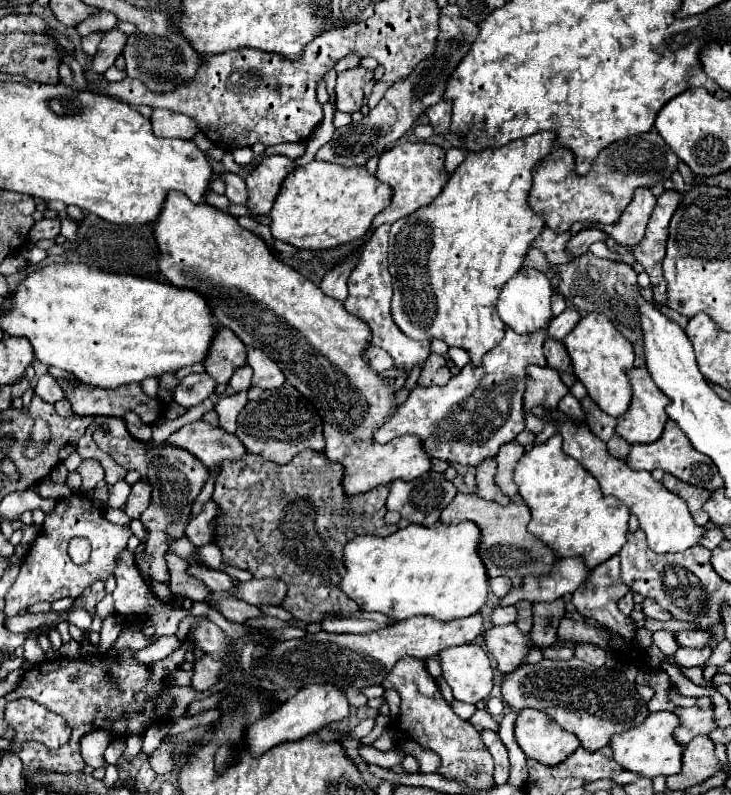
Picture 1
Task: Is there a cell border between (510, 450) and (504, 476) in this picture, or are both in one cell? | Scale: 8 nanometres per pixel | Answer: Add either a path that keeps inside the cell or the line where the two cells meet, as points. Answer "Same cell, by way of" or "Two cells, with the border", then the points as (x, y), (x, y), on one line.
Same cell, by way of (505, 463)

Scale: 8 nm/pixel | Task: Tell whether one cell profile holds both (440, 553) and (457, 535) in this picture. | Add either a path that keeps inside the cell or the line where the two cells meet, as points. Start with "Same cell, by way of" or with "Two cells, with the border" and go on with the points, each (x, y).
Same cell, by way of (450, 545)

